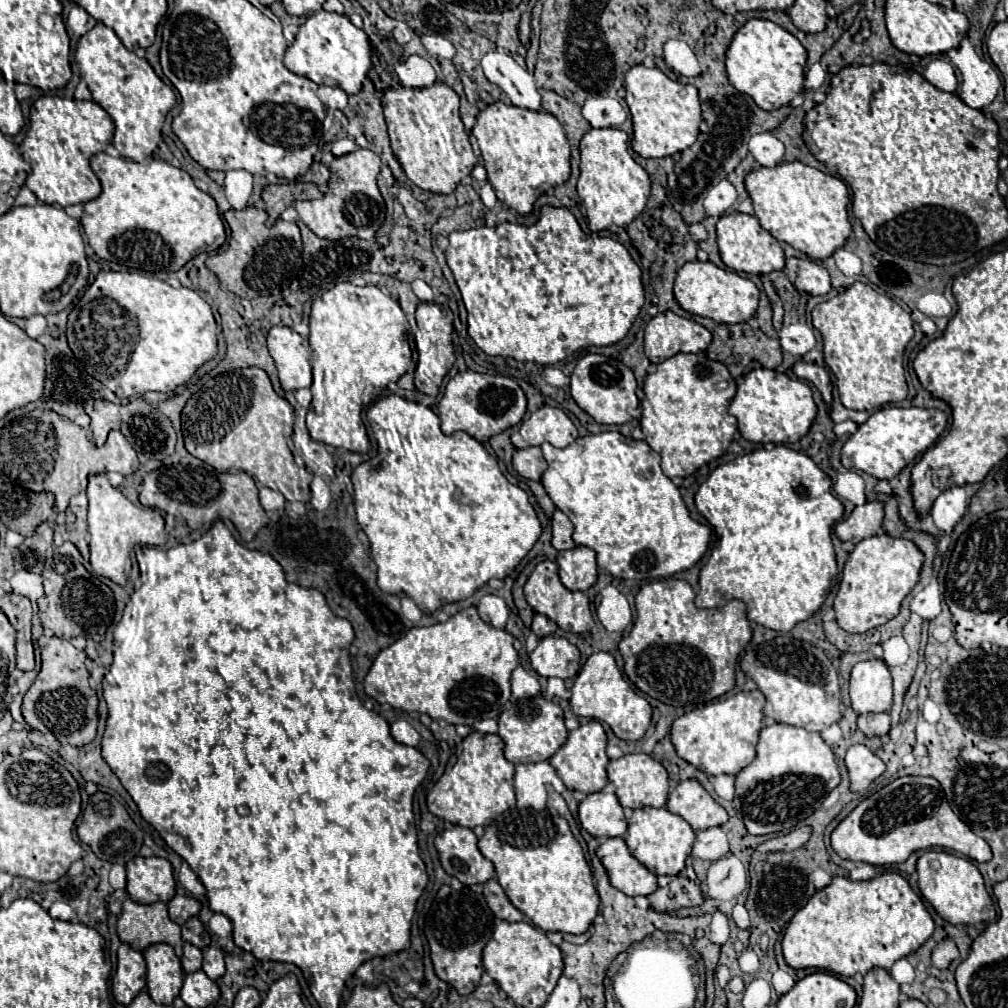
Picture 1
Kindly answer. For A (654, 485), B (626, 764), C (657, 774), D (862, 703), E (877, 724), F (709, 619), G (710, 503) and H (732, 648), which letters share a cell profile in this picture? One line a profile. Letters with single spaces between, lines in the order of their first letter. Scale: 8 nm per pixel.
A
B C
D
E
F H
G

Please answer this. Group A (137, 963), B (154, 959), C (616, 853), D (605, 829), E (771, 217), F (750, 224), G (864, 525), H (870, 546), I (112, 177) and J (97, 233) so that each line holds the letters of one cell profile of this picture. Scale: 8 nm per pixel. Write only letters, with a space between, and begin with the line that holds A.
A
B
C
D
E
F
G
H
I J

